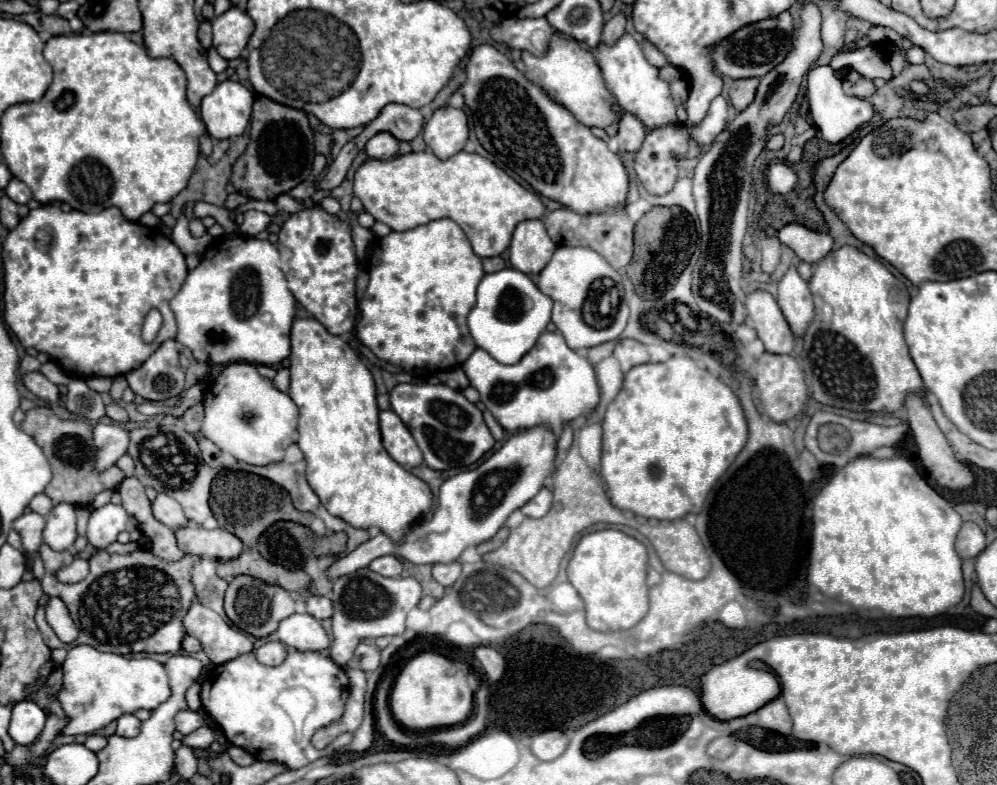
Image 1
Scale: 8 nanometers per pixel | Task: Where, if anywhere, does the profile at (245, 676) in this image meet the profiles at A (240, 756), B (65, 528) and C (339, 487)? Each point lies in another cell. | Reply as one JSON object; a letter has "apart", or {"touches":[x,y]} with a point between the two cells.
{"A":{"touches":[243,749]},"B":"apart","C":"apart"}

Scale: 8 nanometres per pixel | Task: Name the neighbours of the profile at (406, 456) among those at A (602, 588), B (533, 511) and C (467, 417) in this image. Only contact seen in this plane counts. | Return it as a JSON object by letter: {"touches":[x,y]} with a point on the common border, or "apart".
{"A":"apart","B":"apart","C":{"touches":[409,433]}}

